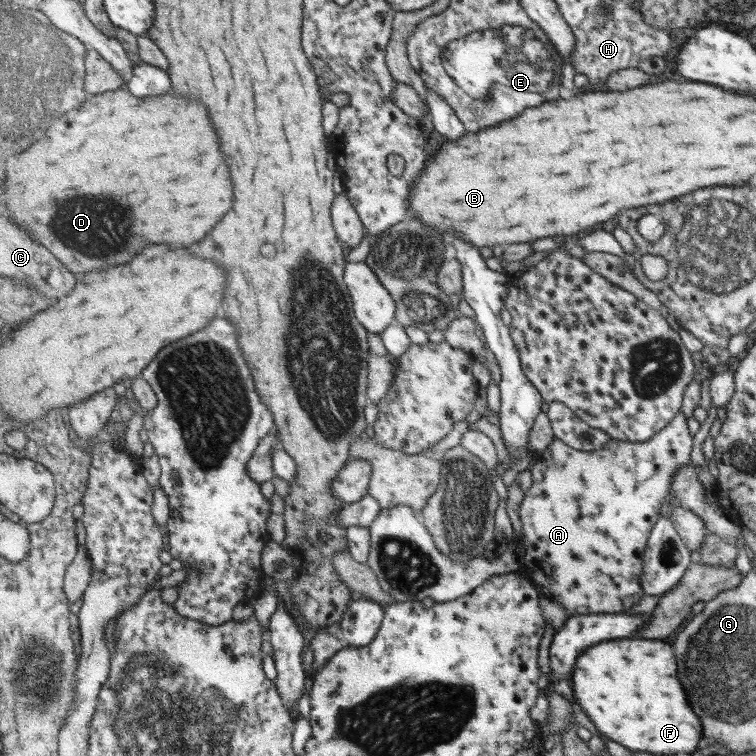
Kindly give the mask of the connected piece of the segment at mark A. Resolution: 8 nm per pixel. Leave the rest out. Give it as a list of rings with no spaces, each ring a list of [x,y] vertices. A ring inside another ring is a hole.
[[[679,412],[659,434],[655,434],[651,440],[645,442],[629,440],[611,440],[608,446],[603,446],[601,450],[577,450],[561,439],[555,439],[553,444],[540,454],[534,455],[534,464],[531,468],[532,485],[528,488],[524,499],[519,507],[519,515],[523,524],[523,534],[525,534],[520,545],[522,553],[519,554],[521,566],[525,568],[530,579],[536,584],[542,595],[553,596],[559,603],[565,605],[569,618],[571,616],[584,616],[585,614],[615,614],[626,613],[632,606],[635,606],[645,590],[641,586],[641,573],[643,573],[643,563],[645,563],[645,549],[647,541],[654,531],[657,521],[662,520],[661,503],[671,497],[671,483],[677,473],[677,467],[689,463],[689,455],[692,452],[692,436],[687,434],[685,416]]]

